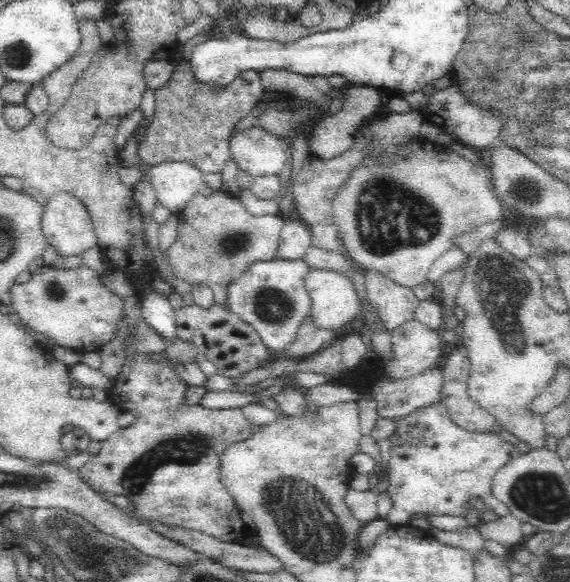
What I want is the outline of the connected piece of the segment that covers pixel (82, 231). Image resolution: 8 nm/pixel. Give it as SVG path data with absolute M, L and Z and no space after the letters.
M66 191L54 193L48 199L48 203L44 205L42 229L44 229L44 235L46 235L48 243L62 257L74 257L74 255L80 255L82 257L84 251L88 251L90 247L96 247L98 245L96 231L94 231L94 223L92 223L92 217L90 217L88 207L82 203L82 199L74 197L72 193L66 193Z

